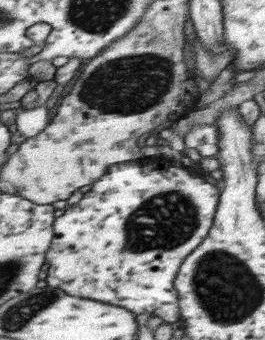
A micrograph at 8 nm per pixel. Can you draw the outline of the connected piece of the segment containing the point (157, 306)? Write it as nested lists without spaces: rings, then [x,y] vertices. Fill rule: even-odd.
[[[158,157],[148,158],[148,161],[130,161],[112,165],[110,171],[98,182],[94,181],[92,189],[75,205],[68,206],[63,216],[60,216],[55,223],[56,242],[52,244],[52,249],[48,252],[48,261],[52,263],[50,271],[50,285],[68,291],[70,295],[76,297],[86,297],[86,299],[102,299],[104,303],[112,303],[120,307],[126,307],[137,315],[158,315],[167,323],[176,323],[183,319],[183,307],[181,306],[180,290],[176,282],[179,279],[180,270],[183,269],[184,262],[188,257],[198,250],[207,241],[212,228],[215,226],[216,216],[219,213],[221,204],[220,197],[223,197],[222,189],[204,177],[196,177],[184,166],[174,167],[170,163],[160,163]]]

